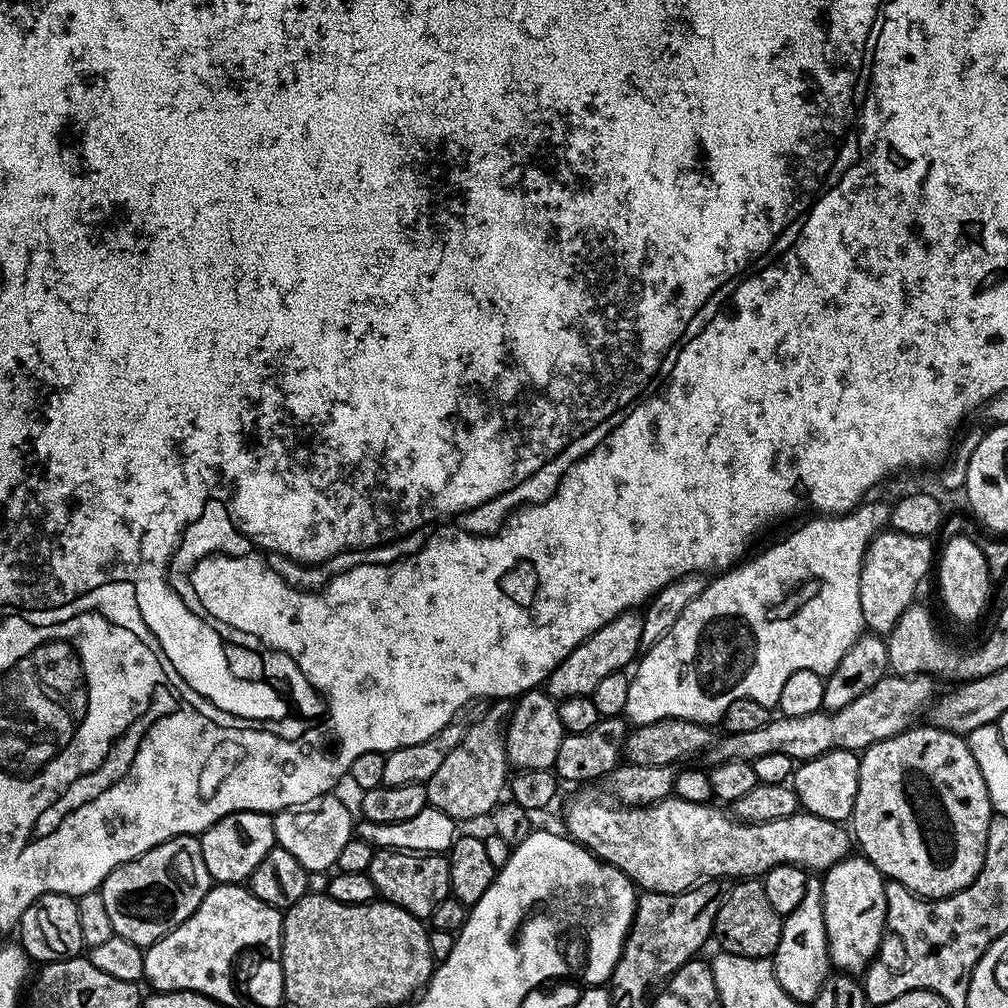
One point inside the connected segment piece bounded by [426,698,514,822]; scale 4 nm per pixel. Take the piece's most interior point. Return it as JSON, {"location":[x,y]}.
{"location":[469,783]}

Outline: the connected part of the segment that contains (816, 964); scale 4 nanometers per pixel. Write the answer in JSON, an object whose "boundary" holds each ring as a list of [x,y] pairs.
{"boundary":[[[809,879],[806,898],[802,898],[797,908],[790,910],[790,914],[784,917],[782,938],[778,941],[778,950],[770,957],[770,963],[778,978],[778,986],[782,986],[790,998],[797,1000],[801,1006],[810,1006],[816,1001],[830,975],[824,925],[824,889],[819,879]]]}

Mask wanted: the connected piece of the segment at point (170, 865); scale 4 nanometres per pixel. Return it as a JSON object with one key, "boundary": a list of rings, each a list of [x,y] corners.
{"boundary":[[[175,836],[173,840],[162,842],[146,854],[118,866],[98,890],[102,894],[102,903],[106,906],[113,933],[146,949],[161,940],[167,932],[173,932],[179,924],[186,922],[213,884],[212,875],[206,870],[206,862],[202,859],[199,839],[196,836]]]}

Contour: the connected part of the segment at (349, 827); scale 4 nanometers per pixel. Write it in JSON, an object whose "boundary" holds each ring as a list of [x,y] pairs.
{"boundary":[[[336,794],[310,798],[310,802],[302,802],[293,808],[284,808],[275,813],[272,821],[276,831],[276,842],[279,847],[290,850],[298,862],[302,862],[304,869],[309,874],[324,872],[335,865],[342,846],[353,839],[354,820],[348,813],[348,808],[336,797]]]}

